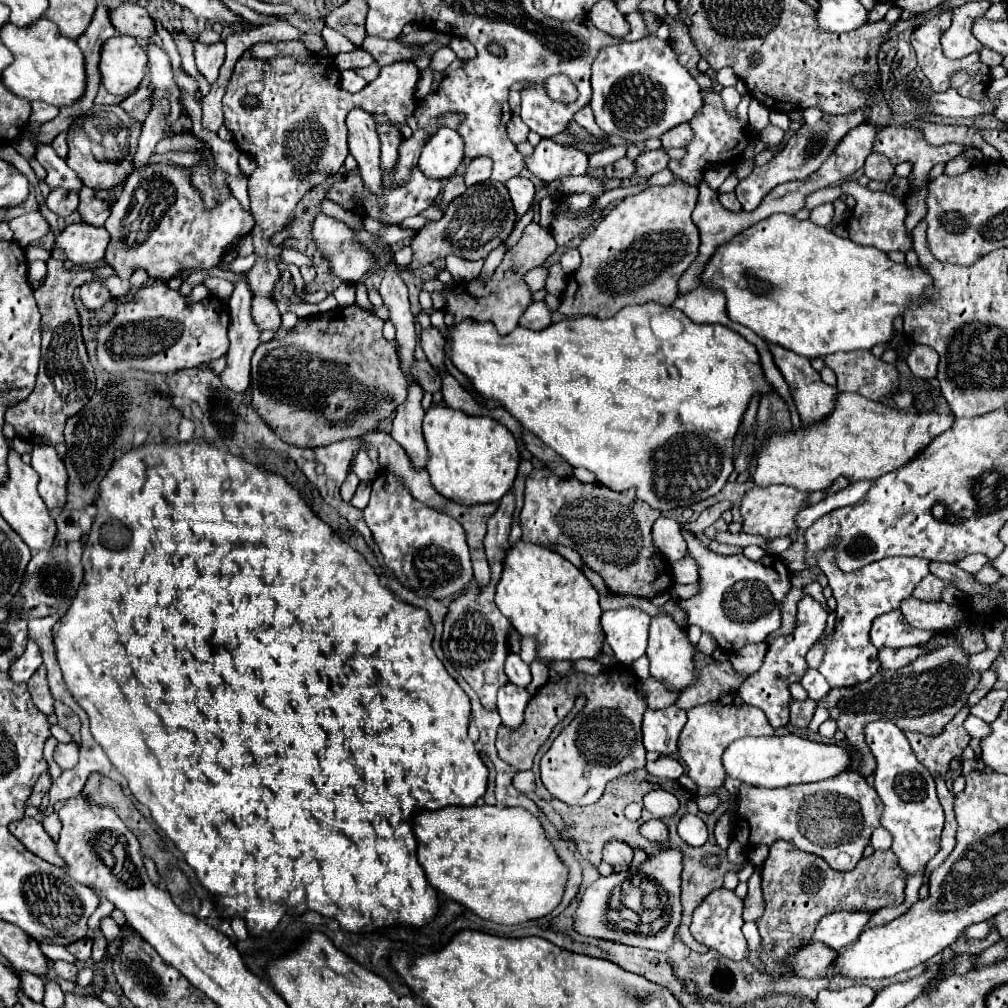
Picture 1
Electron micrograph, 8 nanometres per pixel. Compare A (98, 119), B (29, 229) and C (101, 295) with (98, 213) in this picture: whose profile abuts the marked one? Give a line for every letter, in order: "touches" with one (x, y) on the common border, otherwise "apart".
A: touches (89, 186)
B: apart
C: apart

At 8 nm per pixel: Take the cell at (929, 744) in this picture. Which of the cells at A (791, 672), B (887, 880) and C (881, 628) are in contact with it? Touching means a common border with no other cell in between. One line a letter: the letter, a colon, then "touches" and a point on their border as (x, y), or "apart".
A: apart
B: apart
C: apart

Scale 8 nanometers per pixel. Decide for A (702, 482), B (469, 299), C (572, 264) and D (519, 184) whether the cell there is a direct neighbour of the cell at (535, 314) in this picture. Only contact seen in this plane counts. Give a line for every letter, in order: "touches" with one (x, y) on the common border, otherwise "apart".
A: touches (536, 330)
B: touches (523, 313)
C: apart
D: apart

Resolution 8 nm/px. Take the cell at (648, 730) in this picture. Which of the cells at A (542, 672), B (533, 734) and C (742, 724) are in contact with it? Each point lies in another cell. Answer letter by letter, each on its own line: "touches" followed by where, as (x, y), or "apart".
A: apart
B: touches (641, 730)
C: touches (680, 731)

